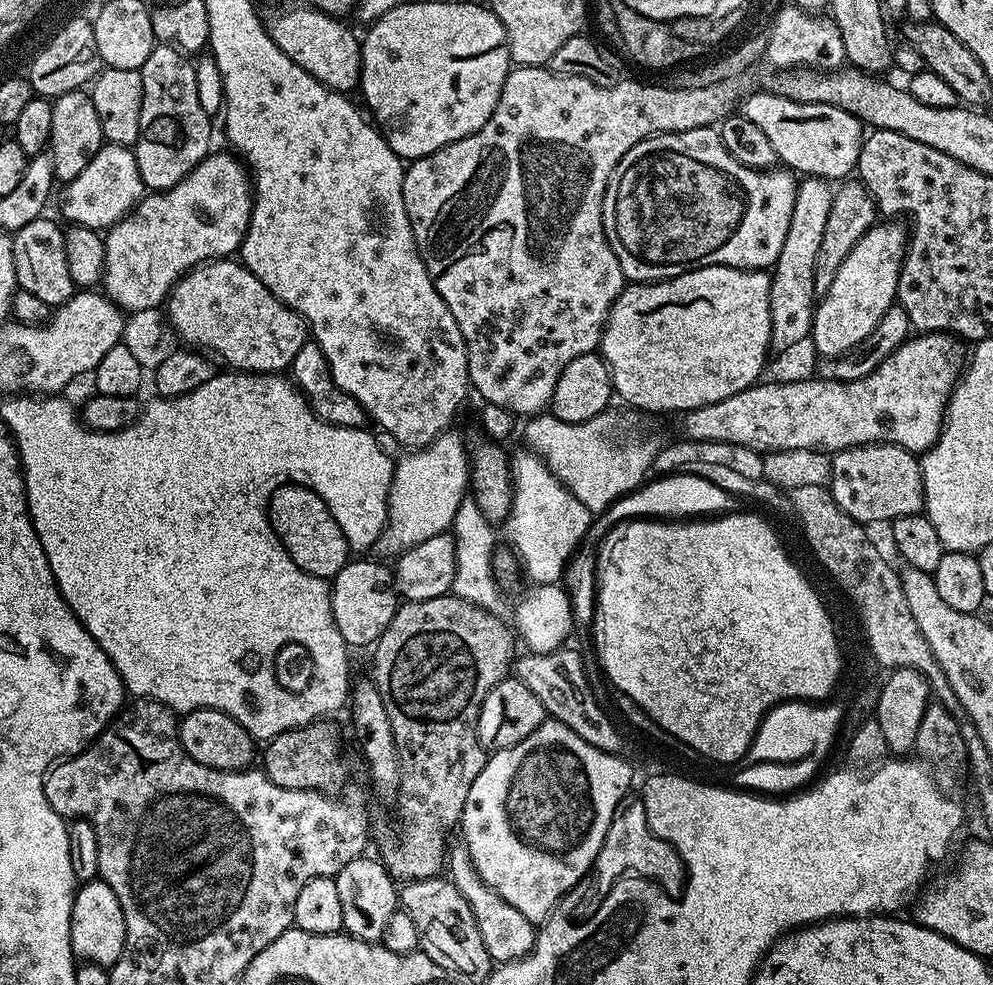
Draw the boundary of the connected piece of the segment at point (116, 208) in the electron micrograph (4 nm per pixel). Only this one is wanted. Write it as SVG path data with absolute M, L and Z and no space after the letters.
M105 143L104 147L90 158L90 166L78 174L78 178L67 181L64 188L64 216L69 225L81 224L87 228L110 230L128 215L146 195L142 178L138 174L138 162L132 148Z

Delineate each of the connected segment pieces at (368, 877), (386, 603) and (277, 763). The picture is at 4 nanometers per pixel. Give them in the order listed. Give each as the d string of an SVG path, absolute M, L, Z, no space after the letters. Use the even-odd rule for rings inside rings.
M368 854L356 856L350 862L346 862L346 866L342 866L342 870L334 879L338 886L338 899L342 902L343 931L347 935L353 936L355 940L364 940L367 944L375 944L383 941L386 922L390 922L390 918L398 911L398 884L392 879L392 875L383 863L376 858L371 860L370 856Z
M352 558L338 575L331 577L330 620L336 623L336 632L356 648L375 645L377 637L394 618L398 607L398 593L393 587L394 572L391 567L380 568L376 560Z
M328 718L314 720L301 728L291 728L282 734L273 736L262 748L262 771L268 775L268 780L290 790L328 790L331 784L336 784L344 776L344 752L340 749L340 732Z

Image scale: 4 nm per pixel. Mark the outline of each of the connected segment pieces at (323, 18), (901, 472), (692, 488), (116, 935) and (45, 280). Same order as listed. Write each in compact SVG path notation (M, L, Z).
M296 4L293 8L278 13L272 21L269 19L266 24L268 33L274 38L278 50L298 62L306 74L314 74L318 82L336 92L351 93L351 88L353 91L360 83L361 37L355 36L340 21L343 19L304 4Z
M863 444L831 457L830 491L834 502L850 518L865 526L891 522L906 514L924 511L924 487L920 460L893 444Z
M668 474L663 478L656 479L660 480L654 481L653 484L645 483L635 492L629 492L627 496L620 497L605 512L599 513L594 520L595 527L607 530L623 524L625 520L651 518L667 525L689 529L696 523L712 525L742 511L741 505L736 504L734 497L727 496L718 485L704 480L708 478L703 475Z
M94 879L81 883L72 899L70 914L70 946L73 957L86 964L97 964L111 969L122 958L126 946L126 918L118 902L118 894L110 890L105 880Z
M41 218L29 222L12 236L14 274L19 290L30 290L30 294L42 298L42 302L50 306L59 306L71 298L78 289L66 266L65 229L59 228L54 221L48 219Z

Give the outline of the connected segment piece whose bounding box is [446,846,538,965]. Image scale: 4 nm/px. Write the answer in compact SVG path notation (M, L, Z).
M457 846L457 848L449 847L447 849L446 876L454 886L458 886L462 898L466 898L466 902L470 904L470 910L474 912L474 922L478 922L482 942L486 942L486 950L492 961L497 965L508 964L512 960L520 960L532 952L538 931L537 925L531 924L520 911L514 910L514 906L510 906L510 902L503 900L498 893L490 890L490 886L486 886L482 882L476 864L470 858L467 848Z

